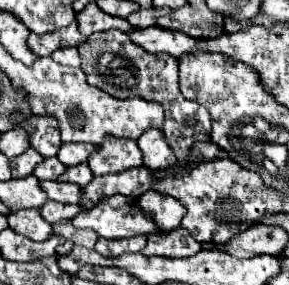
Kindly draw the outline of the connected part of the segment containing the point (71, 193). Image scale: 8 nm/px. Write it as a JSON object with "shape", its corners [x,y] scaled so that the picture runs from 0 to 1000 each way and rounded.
{"shape":[[[138,635],[145,670],[166,684],[166,698],[201,705],[201,712],[277,712],[284,663],[249,642],[215,642],[215,635]]]}

